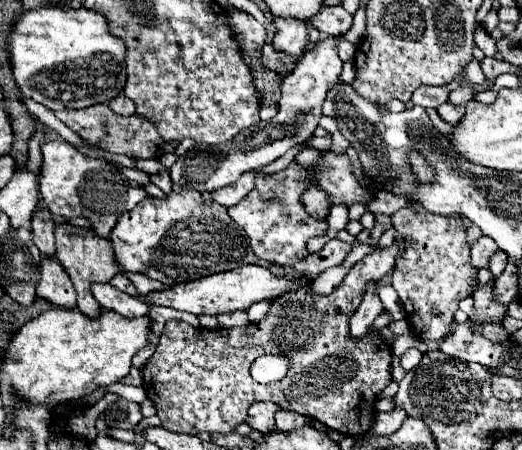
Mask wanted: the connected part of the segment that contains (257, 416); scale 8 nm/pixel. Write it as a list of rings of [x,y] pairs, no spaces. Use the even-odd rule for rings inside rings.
[[[254,402],[248,410],[248,424],[262,434],[270,434],[276,428],[274,414],[278,410],[280,410],[280,406],[274,402]]]

